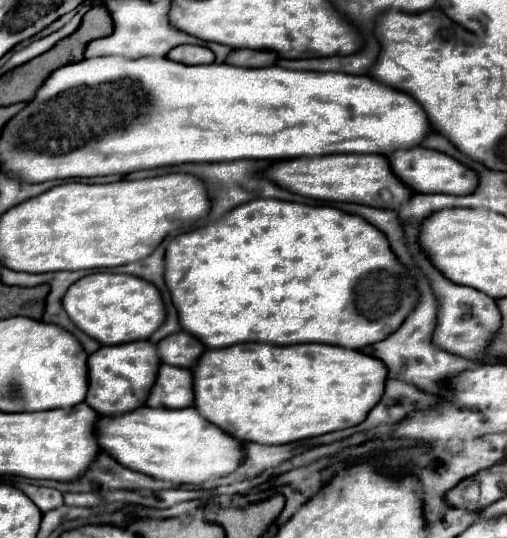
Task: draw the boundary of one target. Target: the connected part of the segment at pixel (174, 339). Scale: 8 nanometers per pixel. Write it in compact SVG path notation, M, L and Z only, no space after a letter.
M179 331L161 339L157 343L157 349L159 349L159 359L163 363L185 367L185 369L191 369L199 359L199 355L205 351L205 347L185 331Z

